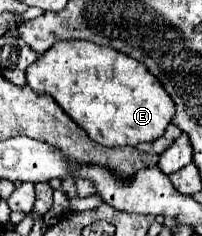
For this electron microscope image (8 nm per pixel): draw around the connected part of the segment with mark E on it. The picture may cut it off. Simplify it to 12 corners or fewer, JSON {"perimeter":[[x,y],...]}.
{"perimeter":[[60,40],[34,92],[102,146],[164,134],[172,98],[144,64]]}

